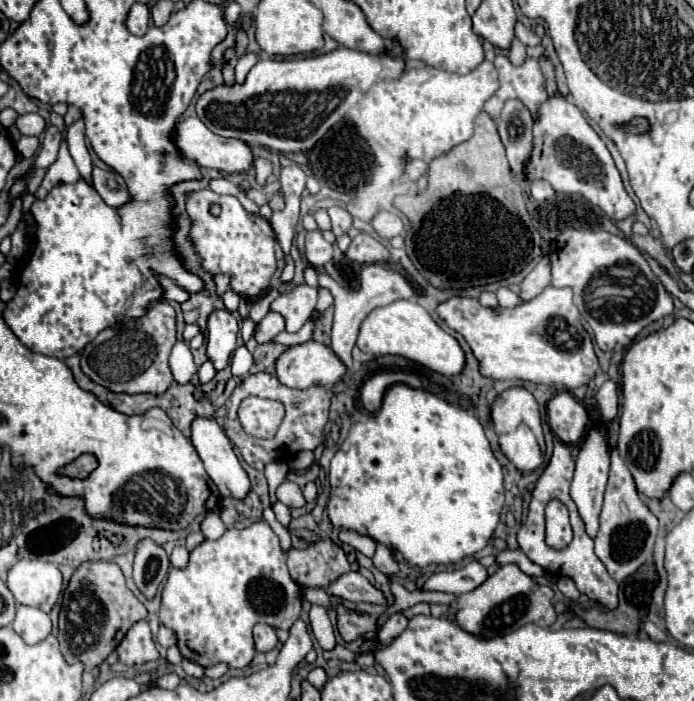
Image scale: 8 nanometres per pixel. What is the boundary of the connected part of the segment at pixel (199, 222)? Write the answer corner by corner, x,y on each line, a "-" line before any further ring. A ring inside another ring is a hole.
202,189
192,193
190,197
186,197
186,213
190,217
190,241
194,245
196,255
200,257
200,265
204,271
212,273
212,275
230,275
230,289
234,293
238,293
240,297
248,299
250,303
258,301
268,289
270,289
270,279
276,273
276,255
274,249
278,245
276,233
272,229
272,225
268,221
264,221
260,215
252,215
248,213
240,201
232,195
218,195
212,189
-
218,201
222,205
222,213
220,217
212,217
210,215
210,205

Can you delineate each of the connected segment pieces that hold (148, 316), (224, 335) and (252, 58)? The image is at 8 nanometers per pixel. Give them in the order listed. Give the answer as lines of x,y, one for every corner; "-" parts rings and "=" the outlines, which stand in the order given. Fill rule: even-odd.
150,303
134,325
114,325
104,329
80,355
82,371
98,385
114,393
162,395
172,385
168,367
170,351
176,343
176,313
168,303
=
214,309
208,317
206,357
216,371
222,371
228,365
236,349
236,335
238,319
224,309
=
244,53
240,59
238,59
238,65
236,65
236,81
242,81
242,77
246,77
246,73
260,61
260,55
258,53

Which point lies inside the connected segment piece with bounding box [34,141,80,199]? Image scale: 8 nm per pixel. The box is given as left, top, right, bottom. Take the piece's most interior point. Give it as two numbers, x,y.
64,169

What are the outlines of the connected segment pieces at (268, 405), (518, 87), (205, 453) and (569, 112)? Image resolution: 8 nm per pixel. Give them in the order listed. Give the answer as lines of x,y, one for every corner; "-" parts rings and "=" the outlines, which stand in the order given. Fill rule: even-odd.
248,397
242,401
238,415
248,435
269,439
276,435
276,423
284,417
284,405
280,401
=
496,55
494,67
500,77
500,89
494,93
490,101
486,101
484,111
498,121
502,107
508,99
520,99
524,107
532,113
532,119
538,119
540,105
548,99
544,87
544,75
536,59
526,59
524,65
514,67
506,55
=
198,417
198,421
194,421
192,425
192,445
196,447
210,479
214,481
214,485
218,487
220,495
224,497
234,497
234,499
244,499
250,491
250,479
242,467
242,463
238,461
232,445
230,445
230,439
226,437
226,433
222,431
222,427
214,421
214,419
204,419
204,417
=
552,97
540,109
540,119
534,123
534,149
526,165
526,175
532,181
548,181
560,193
582,195
590,203
598,205
612,221
634,215
636,205
624,191
610,151
598,133
588,125
580,109
564,97
-
534,155
538,155
538,165
532,165

